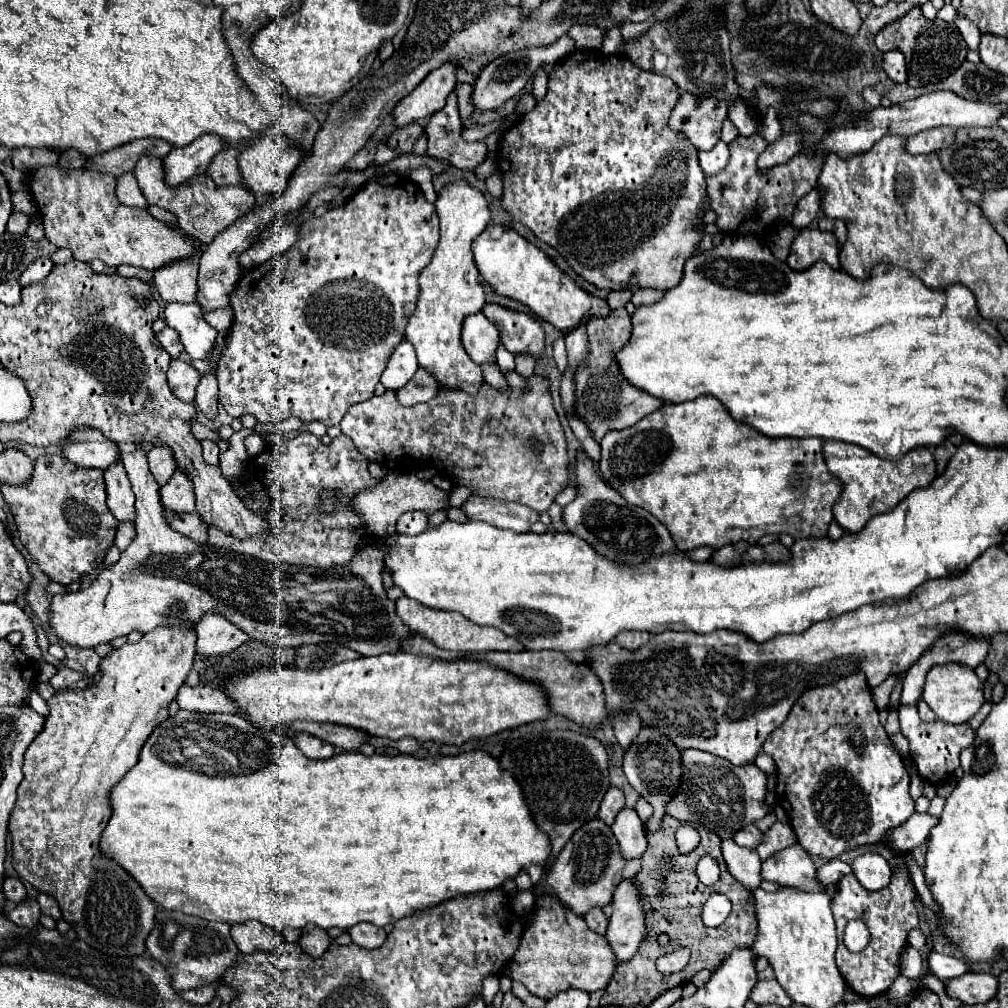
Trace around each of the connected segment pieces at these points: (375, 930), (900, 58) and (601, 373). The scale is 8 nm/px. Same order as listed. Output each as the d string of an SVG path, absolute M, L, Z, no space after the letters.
M366 922L358 924L358 926L352 926L348 930L350 938L354 944L358 944L360 948L380 948L386 940L386 932L378 926L370 926Z
M898 50L886 52L884 54L884 70L886 70L886 74L894 82L898 82L898 84L906 82L906 62L904 62L904 54L898 52Z
M624 308L612 310L604 318L590 318L586 324L590 338L590 358L588 366L580 370L580 384L576 386L576 412L594 432L596 440L602 440L608 430L622 430L636 424L640 418L662 406L658 398L638 394L638 390L626 386L626 382L618 378L618 368L614 366L614 358L610 358L610 354L614 354L614 350L620 350L628 342L630 326L630 314Z

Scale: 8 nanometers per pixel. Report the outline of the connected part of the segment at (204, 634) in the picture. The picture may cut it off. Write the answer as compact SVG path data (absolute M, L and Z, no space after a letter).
M202 614L200 622L196 624L196 636L196 652L204 658L226 656L248 640L238 626L230 624L220 614Z

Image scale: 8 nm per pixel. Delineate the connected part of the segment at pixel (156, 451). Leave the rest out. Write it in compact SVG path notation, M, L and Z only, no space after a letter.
M166 446L152 448L148 452L148 466L150 466L150 472L154 474L154 480L158 482L160 488L174 474L174 458L170 458L170 450L166 450Z

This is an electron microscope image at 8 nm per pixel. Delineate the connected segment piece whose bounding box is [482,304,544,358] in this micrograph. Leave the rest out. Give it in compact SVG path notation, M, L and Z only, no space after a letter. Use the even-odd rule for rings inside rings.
M486 304L482 312L500 330L500 342L508 352L530 354L534 358L542 354L544 330L532 316L498 304Z

